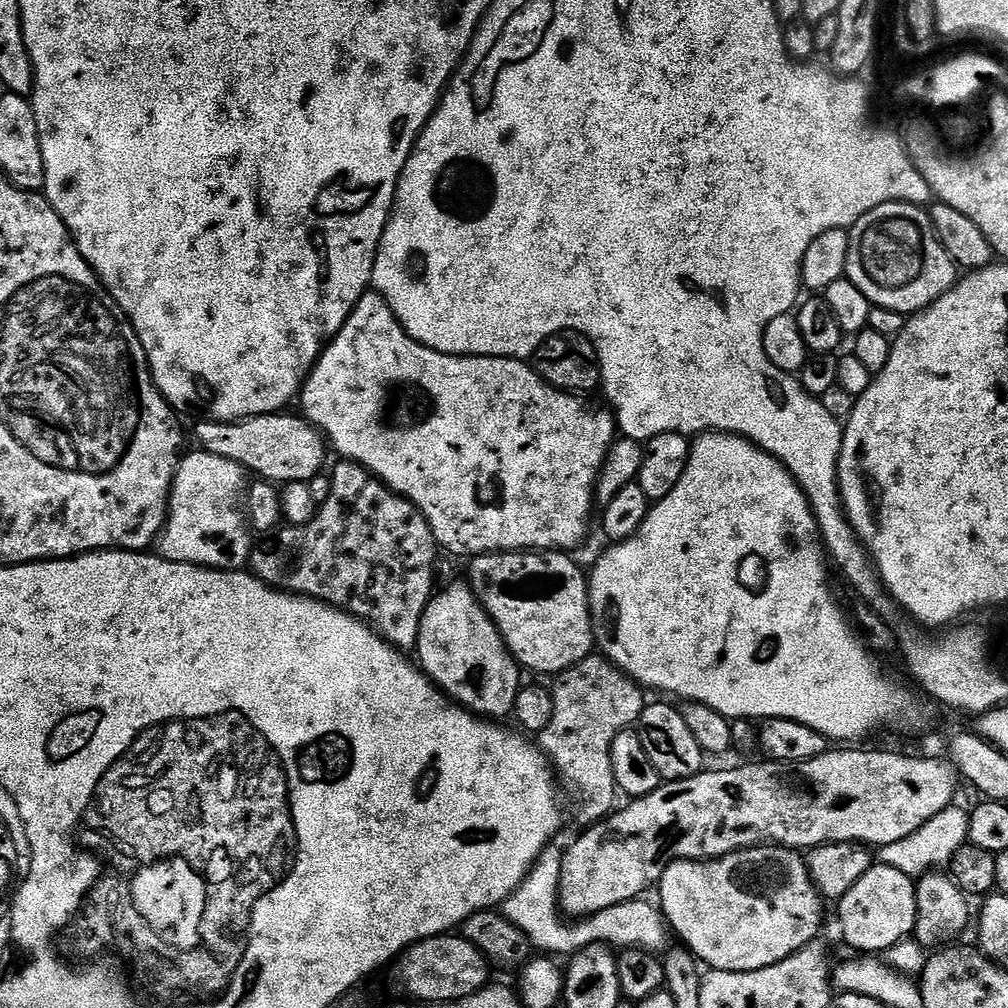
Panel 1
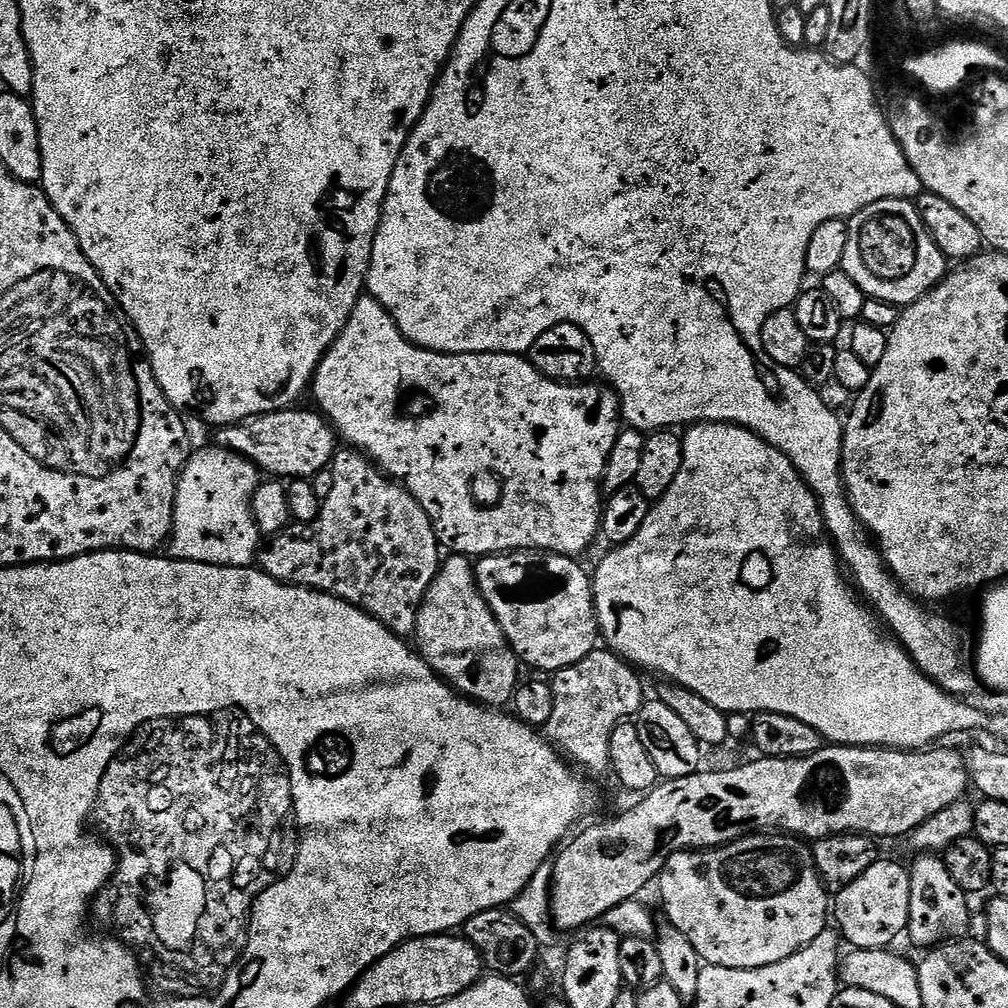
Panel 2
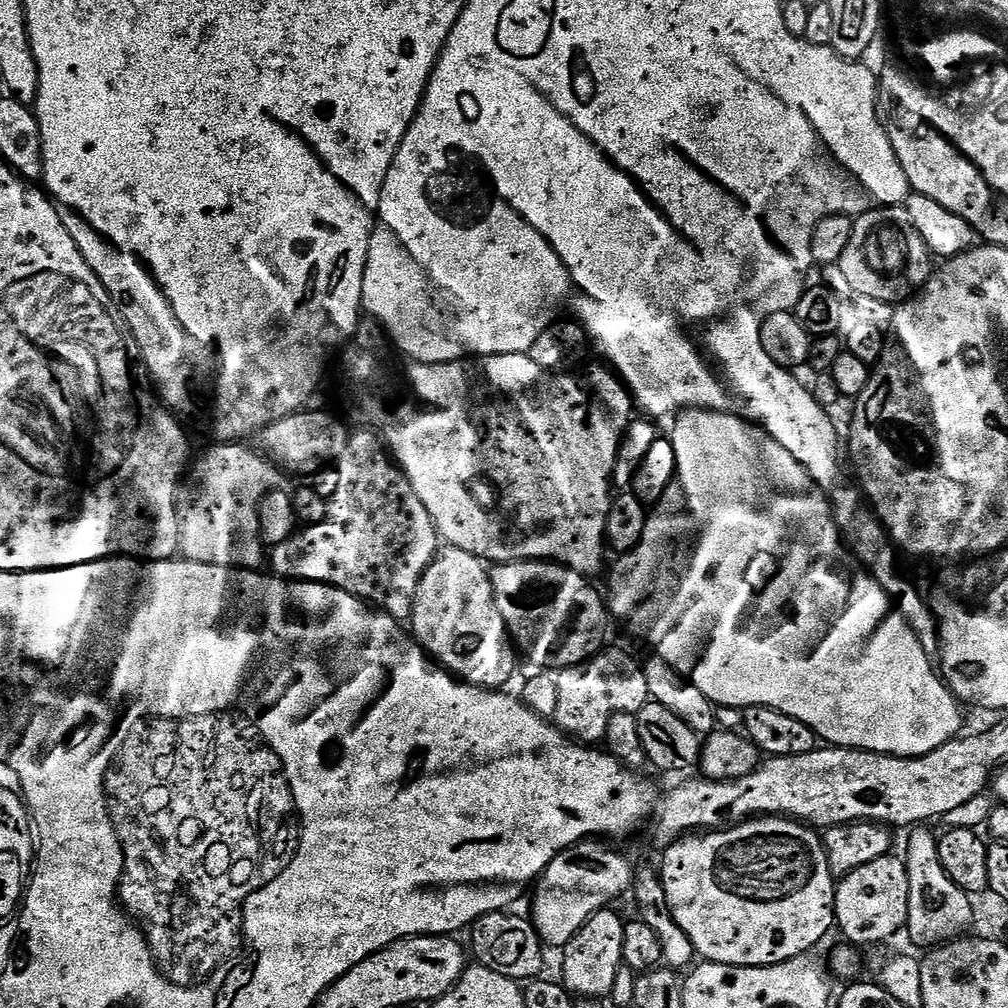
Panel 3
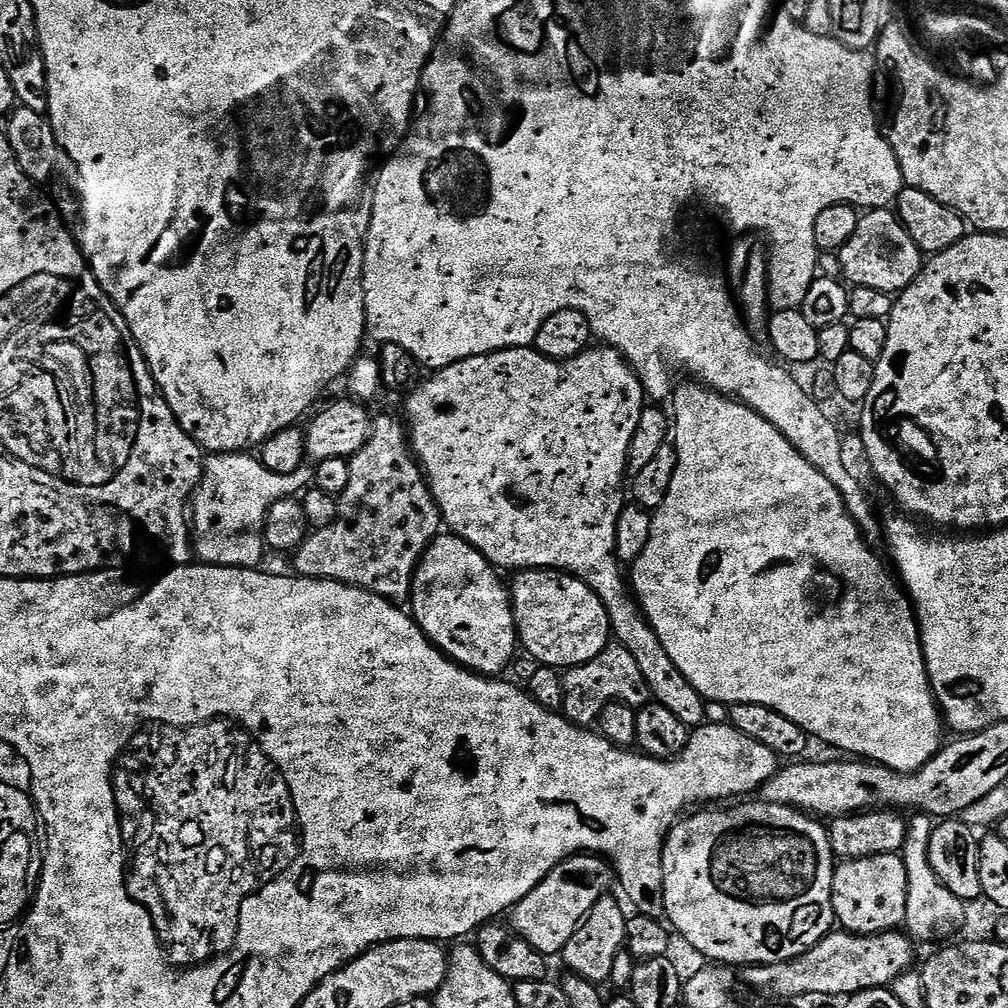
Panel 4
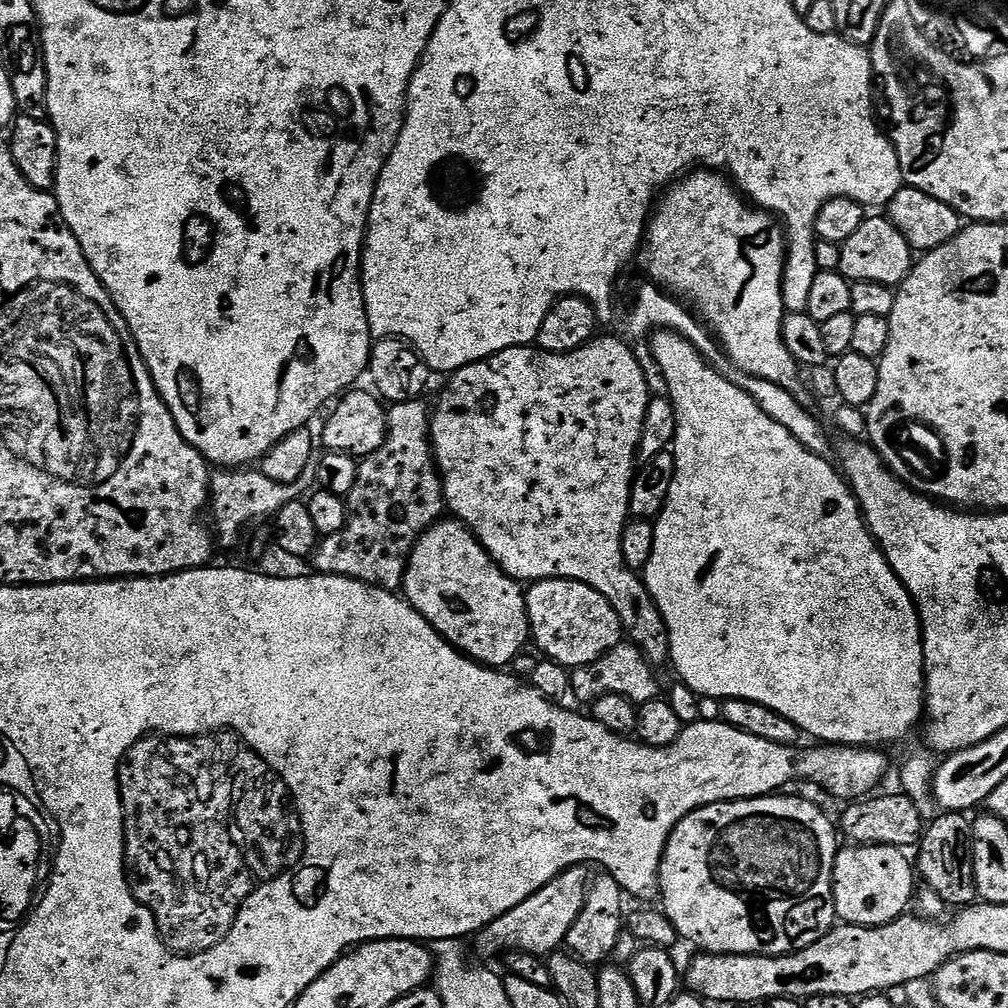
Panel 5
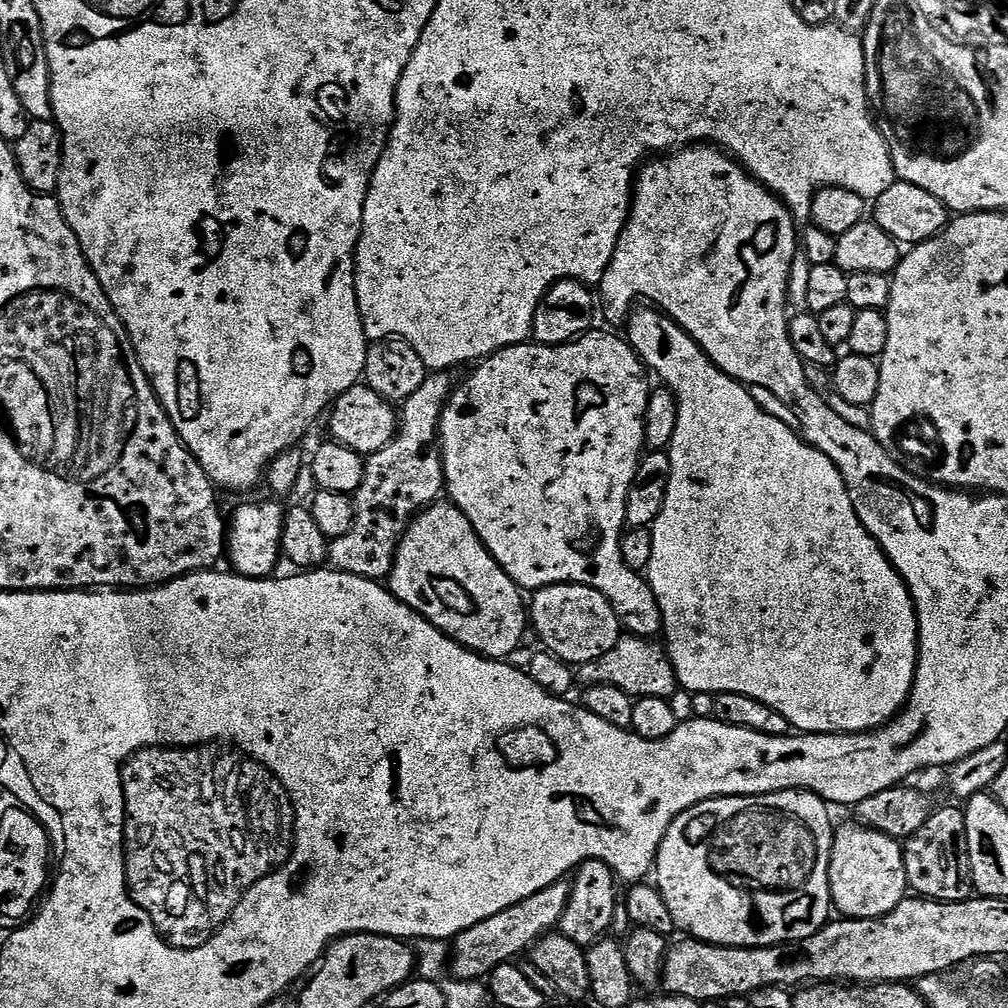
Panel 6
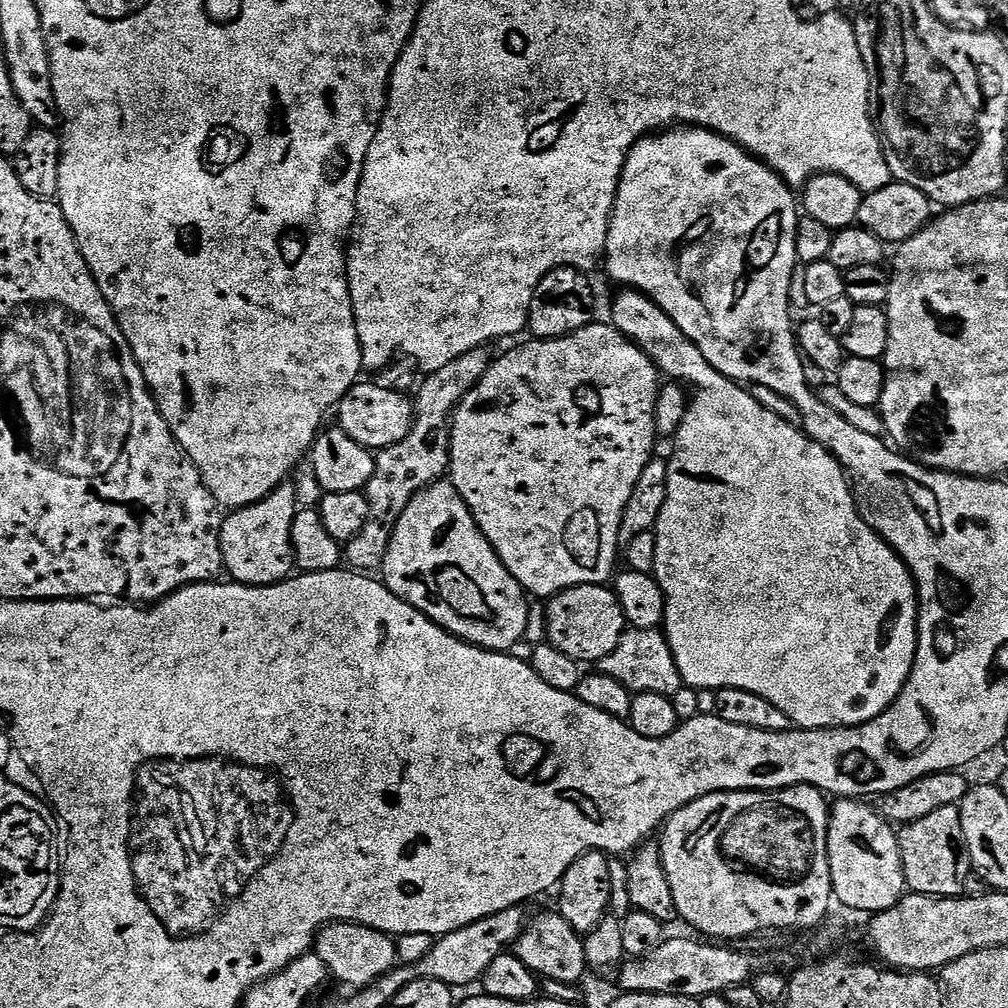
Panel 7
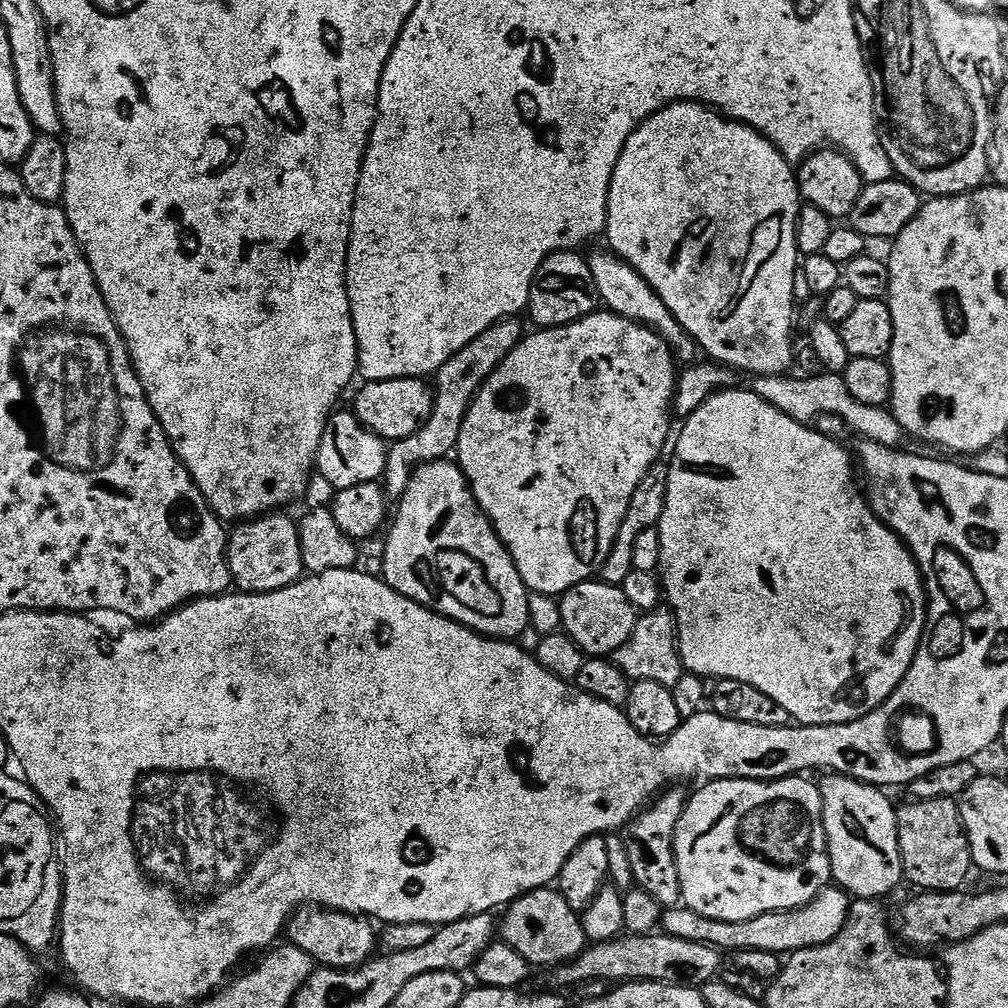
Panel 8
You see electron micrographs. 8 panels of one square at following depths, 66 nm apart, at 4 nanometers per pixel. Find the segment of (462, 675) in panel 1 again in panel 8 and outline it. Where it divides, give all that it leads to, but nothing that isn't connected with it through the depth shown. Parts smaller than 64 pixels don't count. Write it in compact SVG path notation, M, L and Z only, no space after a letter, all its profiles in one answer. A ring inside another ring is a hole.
M445 458L417 468L398 507L384 544L384 583L481 636L516 638L529 627L528 588L474 498L459 463Z

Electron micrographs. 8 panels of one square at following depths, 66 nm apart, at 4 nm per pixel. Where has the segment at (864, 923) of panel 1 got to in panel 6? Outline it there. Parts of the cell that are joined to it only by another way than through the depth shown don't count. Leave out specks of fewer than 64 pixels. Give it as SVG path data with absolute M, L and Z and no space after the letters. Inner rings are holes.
M859 822L835 829L830 858L830 890L835 911L849 920L865 920L890 914L909 895L901 841L865 828Z

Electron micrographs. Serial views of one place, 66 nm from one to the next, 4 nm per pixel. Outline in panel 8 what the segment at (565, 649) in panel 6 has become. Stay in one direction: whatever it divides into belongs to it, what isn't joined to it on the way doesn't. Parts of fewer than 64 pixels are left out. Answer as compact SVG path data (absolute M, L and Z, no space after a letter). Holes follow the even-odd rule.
M593 578L574 586L558 600L558 620L573 644L588 658L608 658L624 645L638 619L623 587Z

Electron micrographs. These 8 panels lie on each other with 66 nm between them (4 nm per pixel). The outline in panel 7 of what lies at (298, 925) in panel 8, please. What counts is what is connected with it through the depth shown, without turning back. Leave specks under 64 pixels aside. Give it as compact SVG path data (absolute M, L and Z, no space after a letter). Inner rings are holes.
M328 924L320 929L316 936L314 955L321 965L328 967L328 972L348 990L366 988L377 980L387 976L397 967L396 940L387 932L379 932L365 924Z

